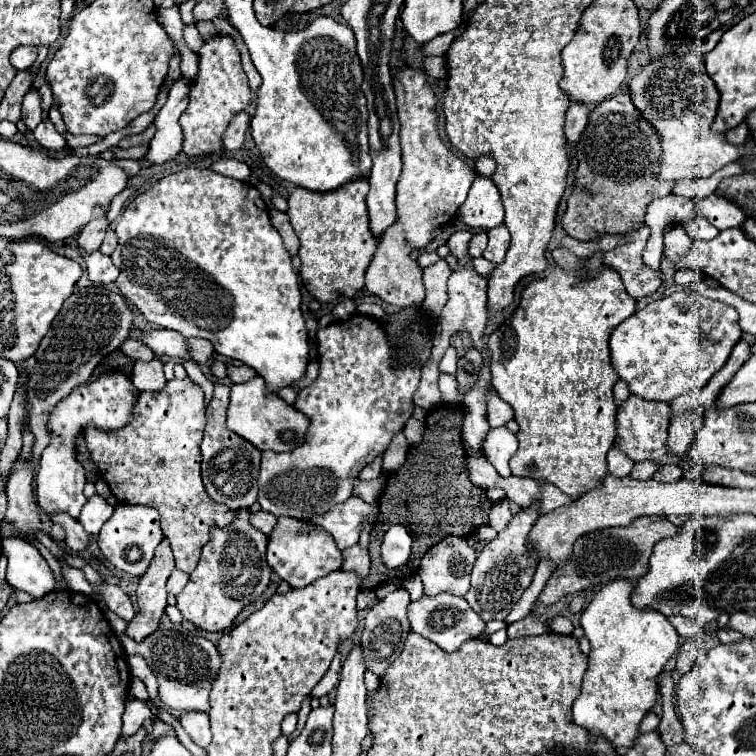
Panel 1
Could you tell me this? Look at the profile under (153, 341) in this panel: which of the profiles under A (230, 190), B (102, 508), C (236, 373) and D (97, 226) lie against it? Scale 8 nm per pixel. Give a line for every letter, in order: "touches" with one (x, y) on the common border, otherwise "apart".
A: touches (173, 330)
B: apart
C: apart
D: apart

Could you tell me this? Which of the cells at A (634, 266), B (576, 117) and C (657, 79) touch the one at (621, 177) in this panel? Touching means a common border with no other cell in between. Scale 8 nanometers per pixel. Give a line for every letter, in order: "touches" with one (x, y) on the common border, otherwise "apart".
A: touches (635, 229)
B: touches (584, 127)
C: touches (657, 137)

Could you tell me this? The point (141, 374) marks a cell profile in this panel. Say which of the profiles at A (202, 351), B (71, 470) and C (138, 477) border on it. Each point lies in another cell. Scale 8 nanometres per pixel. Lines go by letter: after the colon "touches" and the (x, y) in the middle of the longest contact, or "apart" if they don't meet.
A: apart
B: touches (133, 382)
C: touches (156, 389)

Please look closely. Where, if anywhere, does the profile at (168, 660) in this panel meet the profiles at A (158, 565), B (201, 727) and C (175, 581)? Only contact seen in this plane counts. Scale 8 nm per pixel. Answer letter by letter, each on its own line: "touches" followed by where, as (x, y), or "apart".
A: touches (142, 639)
B: touches (194, 710)
C: apart

